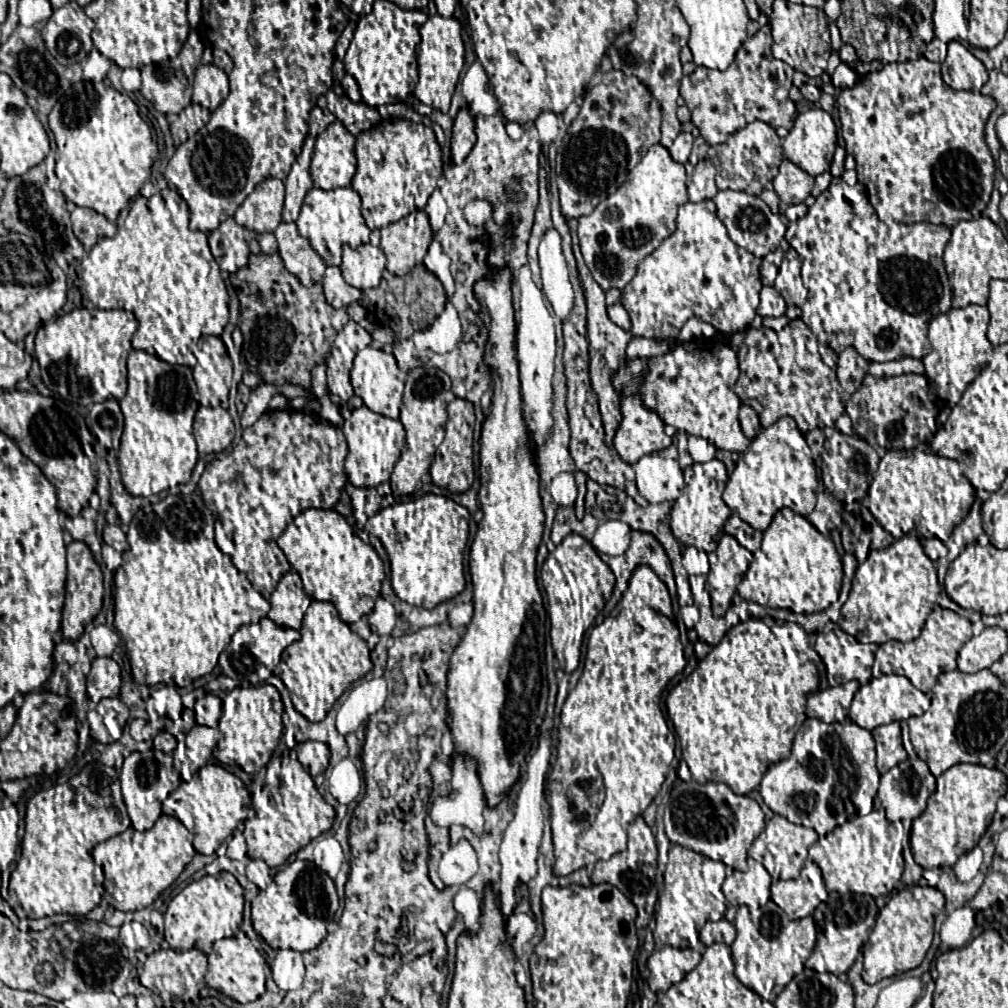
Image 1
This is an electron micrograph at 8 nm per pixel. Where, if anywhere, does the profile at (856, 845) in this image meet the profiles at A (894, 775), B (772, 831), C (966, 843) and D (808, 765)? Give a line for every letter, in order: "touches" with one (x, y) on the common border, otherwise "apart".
A: touches (885, 815)
B: touches (807, 858)
C: touches (911, 852)
D: touches (834, 828)

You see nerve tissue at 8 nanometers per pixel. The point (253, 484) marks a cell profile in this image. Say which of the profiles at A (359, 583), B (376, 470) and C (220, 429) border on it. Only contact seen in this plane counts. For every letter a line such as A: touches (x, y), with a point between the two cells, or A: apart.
A: touches (291, 522)
B: touches (346, 454)
C: touches (223, 453)

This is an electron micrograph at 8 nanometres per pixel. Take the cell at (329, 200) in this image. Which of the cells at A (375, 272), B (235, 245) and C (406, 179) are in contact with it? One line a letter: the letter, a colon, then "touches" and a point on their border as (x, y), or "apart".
A: touches (351, 248)
B: apart
C: touches (360, 207)

